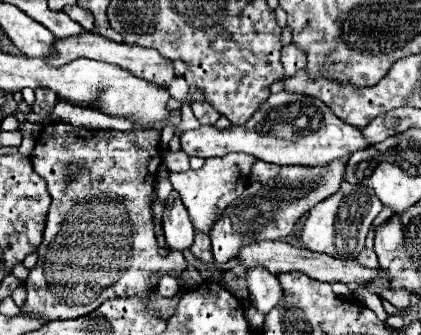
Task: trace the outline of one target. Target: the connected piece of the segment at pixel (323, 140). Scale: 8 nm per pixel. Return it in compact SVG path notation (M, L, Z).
M285 90L271 94L243 126L229 126L225 130L219 130L217 126L199 126L197 130L181 134L181 150L185 150L187 156L211 158L225 156L227 152L247 152L257 160L279 166L325 166L335 158L351 156L367 146L361 130L339 120L319 98Z

